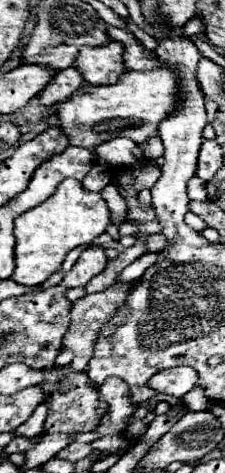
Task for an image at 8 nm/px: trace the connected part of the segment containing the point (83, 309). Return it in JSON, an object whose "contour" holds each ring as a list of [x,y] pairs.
{"contour":[[[115,283],[111,285],[109,289],[105,291],[99,291],[99,293],[93,293],[93,295],[85,295],[77,301],[73,301],[73,307],[71,307],[71,325],[63,337],[63,349],[69,349],[75,353],[75,359],[65,367],[69,371],[83,371],[93,355],[93,345],[95,345],[95,339],[97,339],[97,333],[101,329],[101,325],[113,315],[113,311],[125,303],[125,297],[129,293],[131,285],[123,285],[123,283]]]}

